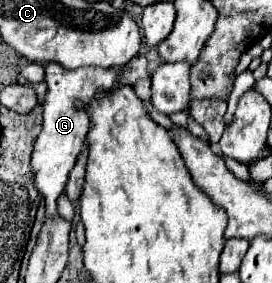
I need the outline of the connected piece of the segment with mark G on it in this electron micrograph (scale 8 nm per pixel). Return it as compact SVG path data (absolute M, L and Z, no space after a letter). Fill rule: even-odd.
M48 62L44 82L48 86L42 102L44 110L44 124L42 132L34 144L34 156L32 156L32 168L34 168L34 184L40 190L40 194L46 198L46 216L56 214L56 200L64 192L64 186L68 182L68 174L74 168L74 162L84 146L86 134L90 130L90 116L86 110L78 108L78 102L84 106L94 100L96 92L110 92L118 78L122 74L122 68L118 70L106 70L98 66L86 66L78 70L66 70L60 64Z

